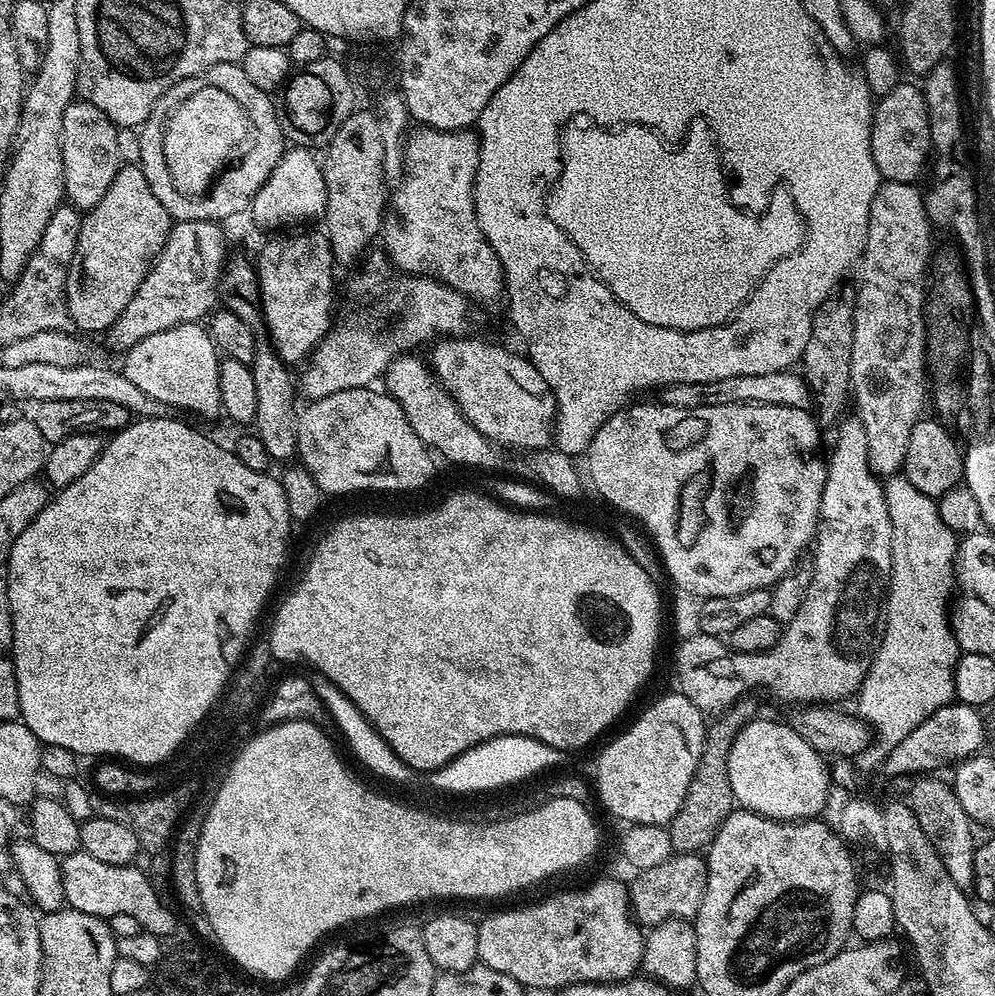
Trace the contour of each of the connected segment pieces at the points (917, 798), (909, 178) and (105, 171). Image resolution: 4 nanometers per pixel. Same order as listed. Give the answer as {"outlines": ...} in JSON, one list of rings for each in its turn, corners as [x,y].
{"outlines":[[[[924,774],[912,784],[912,789],[906,795],[906,802],[914,810],[914,818],[922,826],[926,838],[938,850],[938,858],[942,858],[942,866],[946,866],[946,874],[954,880],[960,889],[968,890],[972,887],[974,876],[974,850],[976,844],[972,840],[974,825],[969,820],[966,810],[962,810],[962,802],[954,794],[951,783],[947,779],[939,780],[936,774]]],[[[902,80],[889,94],[879,97],[873,109],[871,153],[880,176],[889,183],[915,183],[932,150],[929,112],[923,89]]],[[[77,98],[66,106],[66,114],[62,114],[62,166],[64,195],[73,208],[87,210],[98,206],[98,202],[102,202],[102,194],[110,190],[110,182],[114,182],[122,167],[119,134],[112,119],[89,100]]]]}

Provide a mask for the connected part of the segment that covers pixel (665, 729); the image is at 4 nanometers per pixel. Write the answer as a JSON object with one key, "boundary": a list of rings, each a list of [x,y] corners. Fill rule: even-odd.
{"boundary":[[[678,690],[669,696],[660,696],[617,740],[612,740],[600,752],[596,760],[594,792],[612,816],[628,824],[669,825],[683,805],[695,768],[702,756],[706,716]]]}

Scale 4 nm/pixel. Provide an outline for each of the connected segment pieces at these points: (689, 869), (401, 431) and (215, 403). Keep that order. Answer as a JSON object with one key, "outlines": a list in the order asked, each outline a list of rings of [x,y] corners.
{"outlines":[[[[695,852],[673,854],[662,866],[643,869],[630,884],[630,912],[641,925],[651,926],[667,920],[691,921],[702,906],[708,866],[703,855]]],[[[372,386],[362,389],[342,390],[338,394],[330,394],[326,398],[318,398],[305,403],[299,413],[296,421],[296,451],[299,463],[313,476],[314,482],[317,483],[320,491],[329,497],[330,495],[348,496],[351,492],[416,492],[419,488],[426,487],[432,480],[433,453],[428,445],[422,442],[422,438],[418,438],[418,434],[414,434],[414,430],[410,426],[410,422],[398,401],[388,395],[387,391],[380,390],[380,392],[375,392],[376,390]]],[[[203,323],[179,324],[170,330],[161,330],[142,338],[133,348],[123,353],[122,371],[142,394],[150,394],[169,409],[181,408],[196,416],[221,415],[219,396],[219,368],[221,357]]]]}

